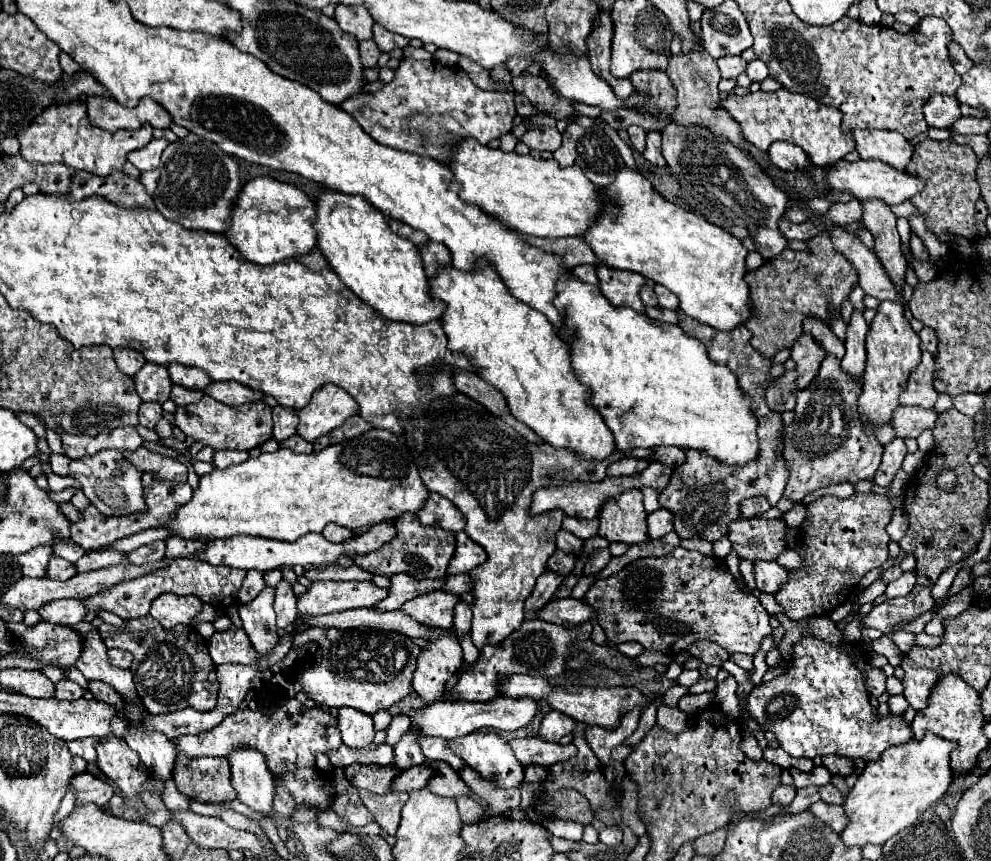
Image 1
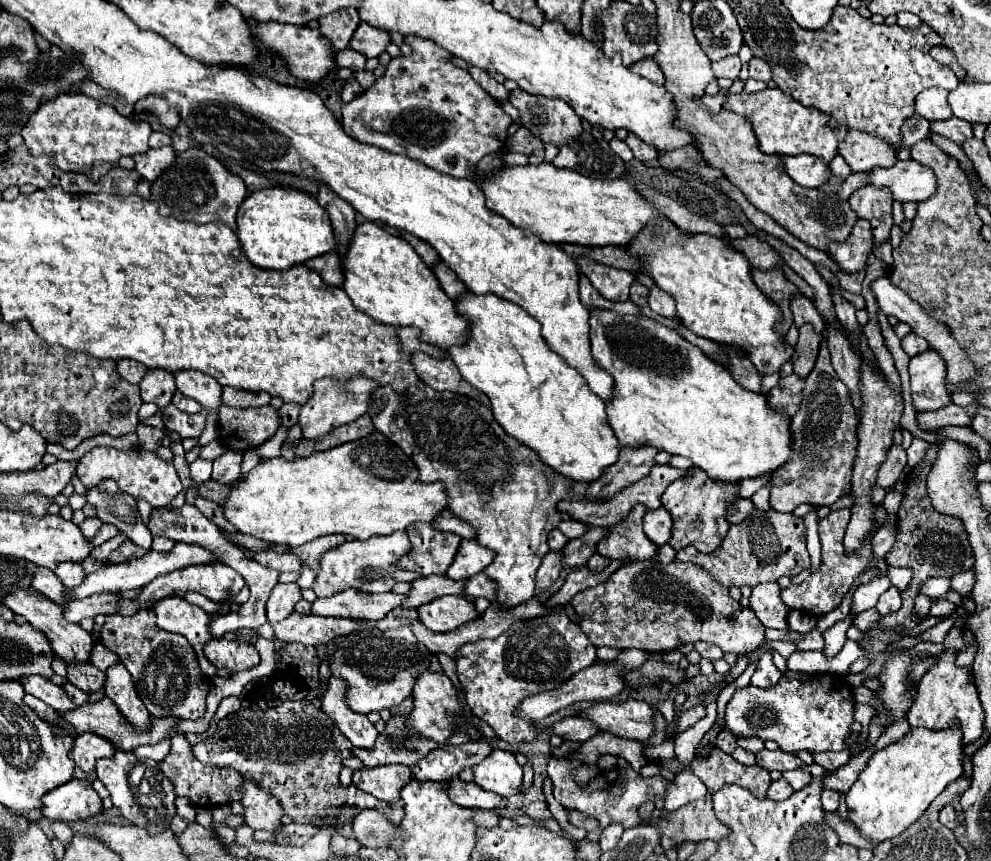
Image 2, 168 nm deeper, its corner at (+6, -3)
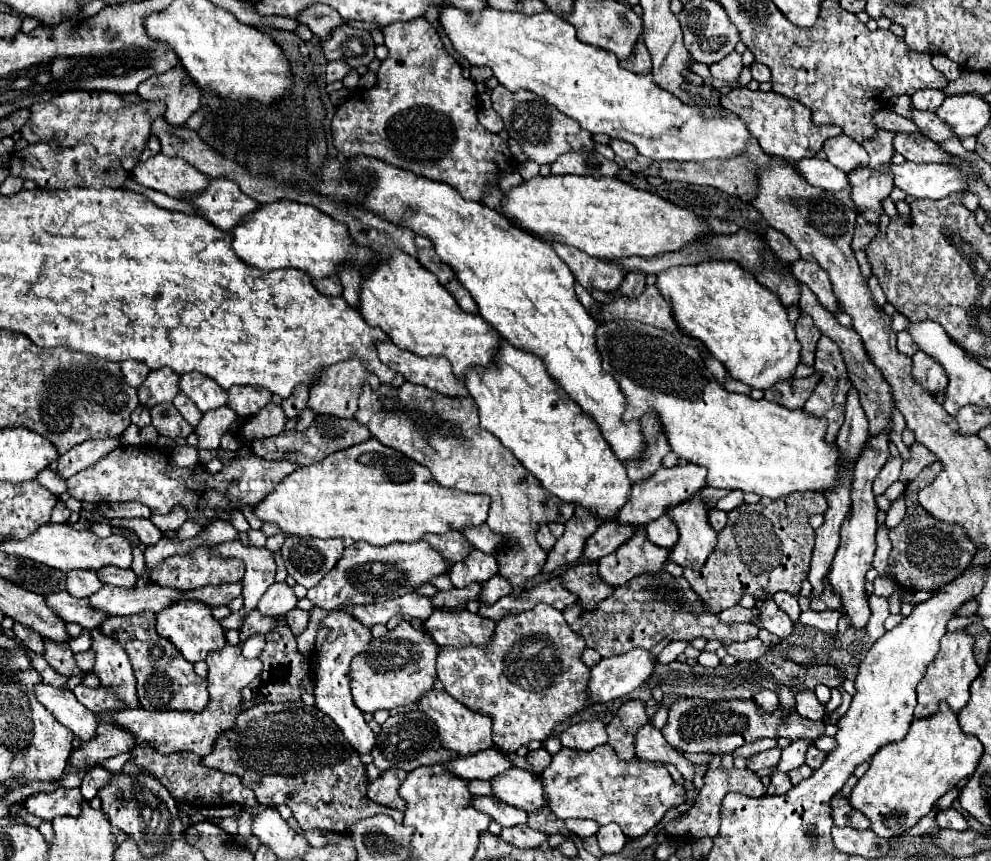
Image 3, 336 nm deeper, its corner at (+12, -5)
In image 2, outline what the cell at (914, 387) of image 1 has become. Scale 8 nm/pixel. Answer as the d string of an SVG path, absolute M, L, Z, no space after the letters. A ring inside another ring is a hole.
M928 349L914 355L908 365L910 385L912 385L912 405L916 411L936 411L950 405L950 393L944 387L946 361Z

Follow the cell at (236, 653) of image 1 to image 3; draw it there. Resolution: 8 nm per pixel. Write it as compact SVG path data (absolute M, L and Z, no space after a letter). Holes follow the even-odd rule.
M226 645L218 653L210 653L206 657L208 663L208 691L210 703L200 713L188 711L144 711L144 709L126 709L126 711L112 711L100 713L98 721L114 721L116 725L128 729L138 737L138 743L148 741L156 747L158 753L174 753L174 751L192 751L200 757L208 755L214 749L216 739L232 729L236 723L238 713L242 711L242 689L254 681L260 671L262 663L258 659L246 659L240 647Z

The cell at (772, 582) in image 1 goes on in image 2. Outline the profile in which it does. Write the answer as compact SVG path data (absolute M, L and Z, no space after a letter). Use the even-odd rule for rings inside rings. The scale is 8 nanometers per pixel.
M760 583L752 589L750 595L750 609L762 621L764 627L770 629L786 629L786 615L788 607L780 599L780 585L774 583Z

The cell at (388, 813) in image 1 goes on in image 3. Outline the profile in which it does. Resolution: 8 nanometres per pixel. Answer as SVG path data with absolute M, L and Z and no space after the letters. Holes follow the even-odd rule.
M302 701L262 703L252 709L246 709L244 713L238 715L234 729L230 729L228 733L222 733L222 737L214 745L214 751L208 757L202 757L202 761L206 767L238 775L242 783L256 793L258 803L268 807L288 805L292 809L292 817L300 823L304 831L316 827L316 829L348 835L352 833L352 823L378 813L390 815L398 823L402 823L404 819L404 813L378 805L368 799L366 767L360 761L360 755L356 753L356 749L350 747L350 743L344 739L338 725L328 715L324 715L316 707L308 707Z

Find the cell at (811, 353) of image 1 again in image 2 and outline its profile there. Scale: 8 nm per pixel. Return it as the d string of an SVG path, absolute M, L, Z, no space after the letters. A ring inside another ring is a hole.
M802 325L800 327L800 337L798 343L794 347L794 355L792 355L792 365L794 365L794 373L800 379L806 379L808 373L814 367L814 361L818 357L818 345L820 345L820 335L814 331L812 325Z

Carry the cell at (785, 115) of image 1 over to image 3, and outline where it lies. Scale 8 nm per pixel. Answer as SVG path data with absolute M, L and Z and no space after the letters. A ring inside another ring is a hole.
M736 87L728 95L722 95L720 105L724 109L732 109L738 117L742 117L750 129L750 133L758 139L762 151L770 157L784 157L786 161L798 163L804 157L814 157L828 137L840 135L842 129L834 125L814 125L810 117L810 109L798 103L796 99L788 99L774 91L750 91L748 87Z

